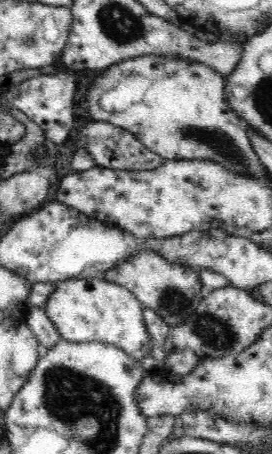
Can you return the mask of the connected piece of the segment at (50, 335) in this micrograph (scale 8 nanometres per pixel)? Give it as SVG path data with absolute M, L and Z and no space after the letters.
M31 303L28 304L27 316L22 324L30 327L33 335L37 338L40 356L44 356L61 339L58 329L49 319L44 307L38 308Z

